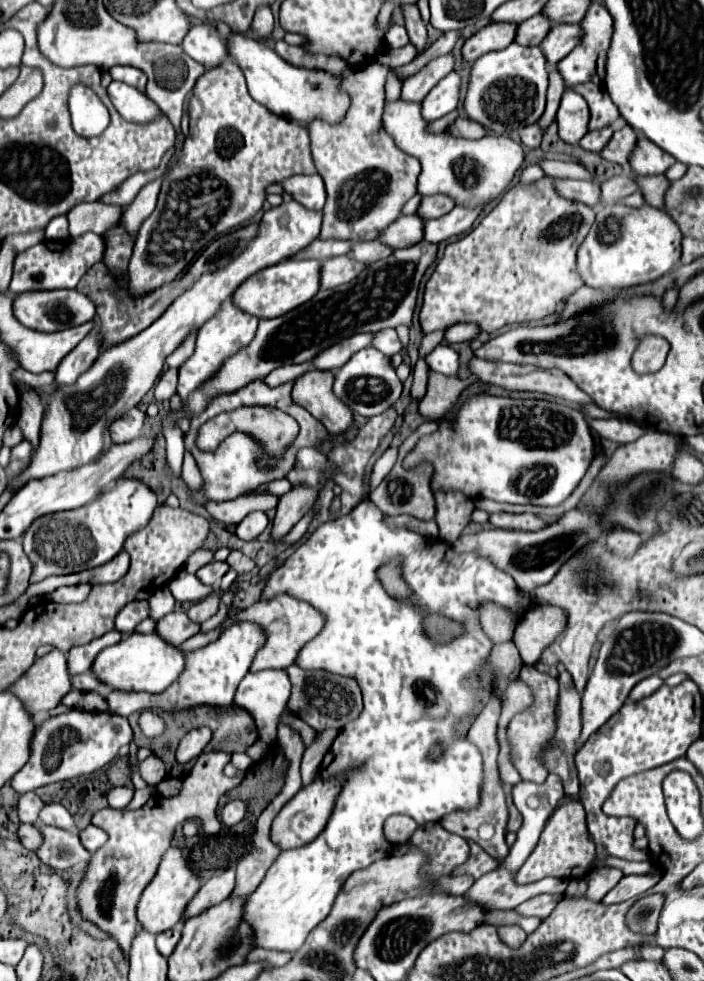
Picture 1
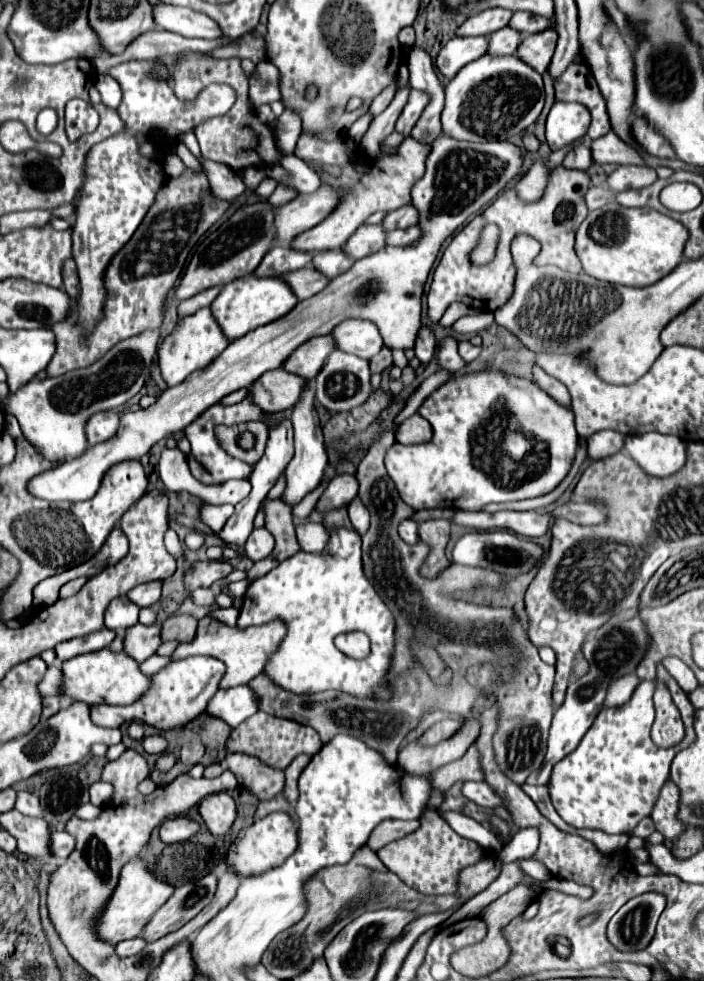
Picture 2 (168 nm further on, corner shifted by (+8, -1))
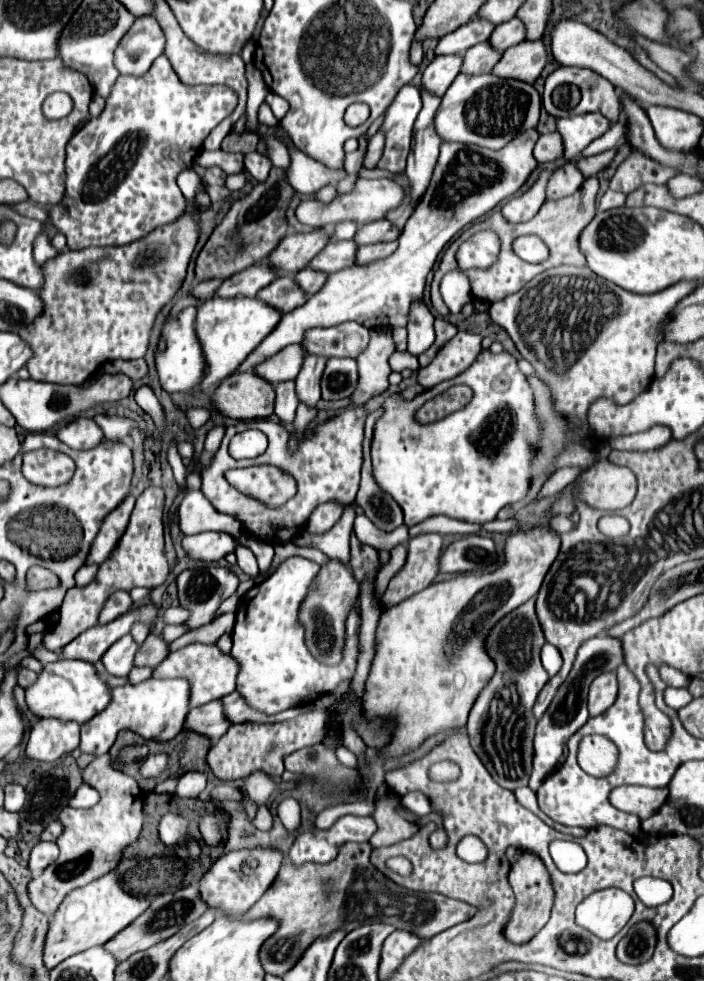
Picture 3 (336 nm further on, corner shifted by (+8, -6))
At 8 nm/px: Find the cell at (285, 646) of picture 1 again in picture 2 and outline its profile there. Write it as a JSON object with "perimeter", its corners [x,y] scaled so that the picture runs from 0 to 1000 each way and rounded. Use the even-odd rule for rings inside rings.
{"perimeter":[[[290,629],[281,635],[281,643],[278,643],[276,653],[253,657],[250,664],[241,668],[241,672],[253,674],[253,672],[261,672],[270,668],[295,668],[295,670],[313,672],[321,678],[321,686],[313,694],[313,702],[327,702],[335,698],[349,698],[358,690],[372,686],[386,664],[392,662],[395,655],[401,655],[401,649],[403,649],[403,637],[395,633],[386,633],[386,635],[378,635],[369,639],[352,639],[352,641],[341,643],[335,639],[327,641],[327,639],[321,639],[304,631]]]}

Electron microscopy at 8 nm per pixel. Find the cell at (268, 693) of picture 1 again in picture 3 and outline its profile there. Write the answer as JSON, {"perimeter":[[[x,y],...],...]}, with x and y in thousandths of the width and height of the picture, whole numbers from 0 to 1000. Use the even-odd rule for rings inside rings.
{"perimeter":[[[301,714],[290,720],[273,722],[264,732],[264,742],[295,750],[298,754],[310,754],[318,750],[321,742],[327,742],[327,734],[318,730],[315,714]]]}

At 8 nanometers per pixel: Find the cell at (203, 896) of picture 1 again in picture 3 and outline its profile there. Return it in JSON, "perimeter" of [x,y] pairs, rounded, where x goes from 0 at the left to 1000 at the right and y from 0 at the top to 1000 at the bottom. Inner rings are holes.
{"perimeter":[[[264,903],[259,907],[250,907],[244,911],[230,911],[222,917],[216,917],[213,926],[196,934],[185,944],[179,944],[168,954],[162,954],[156,960],[148,962],[148,966],[153,970],[159,970],[165,975],[168,981],[185,977],[188,972],[199,970],[199,968],[210,968],[213,964],[247,954],[259,944],[276,940],[278,936],[287,934],[287,930],[293,930],[293,919],[284,913],[284,907],[278,903]]]}

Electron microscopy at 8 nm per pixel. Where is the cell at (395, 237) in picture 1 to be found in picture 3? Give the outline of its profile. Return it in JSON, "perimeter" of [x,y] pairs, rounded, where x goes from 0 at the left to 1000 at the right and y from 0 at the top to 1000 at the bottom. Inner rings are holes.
{"perimeter":[[[483,245],[483,247],[469,247],[443,267],[440,271],[446,275],[472,279],[489,273],[497,273],[500,269],[506,269],[506,257],[509,257],[509,249],[503,245]]]}

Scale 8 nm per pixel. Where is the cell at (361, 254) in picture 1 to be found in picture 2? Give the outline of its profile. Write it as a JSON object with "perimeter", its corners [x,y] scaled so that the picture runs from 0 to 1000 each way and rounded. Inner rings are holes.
{"perimeter":[[[483,254],[455,256],[455,258],[446,258],[446,262],[443,262],[443,272],[469,284],[494,276],[494,272],[500,272],[500,268],[503,266],[494,264],[494,260],[489,260]]]}

